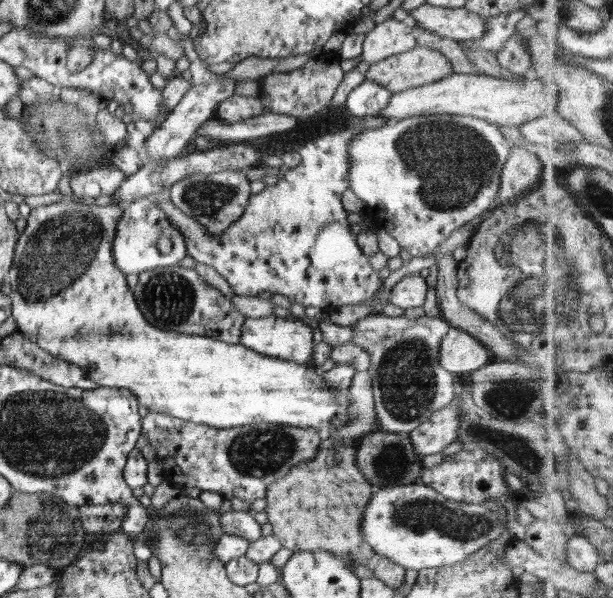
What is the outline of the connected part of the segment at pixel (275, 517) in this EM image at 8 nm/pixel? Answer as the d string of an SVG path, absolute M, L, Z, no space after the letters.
M322 436L315 457L309 461L299 463L291 469L289 475L283 479L275 479L267 485L265 498L267 501L265 512L271 523L275 537L279 538L282 547L297 551L329 551L347 559L356 565L367 567L371 565L375 550L367 544L367 540L361 536L361 523L365 515L365 505L369 503L372 493L376 490L367 482L367 478L361 474L355 463L356 443L353 439L335 439Z

